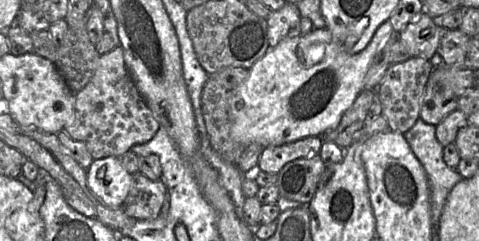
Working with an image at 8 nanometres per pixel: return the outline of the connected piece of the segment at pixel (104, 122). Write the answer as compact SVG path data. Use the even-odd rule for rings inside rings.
M118 44L110 52L99 56L91 80L75 94L73 118L62 131L74 140L83 142L95 160L120 157L133 146L147 143L160 126L130 76L123 50Z

